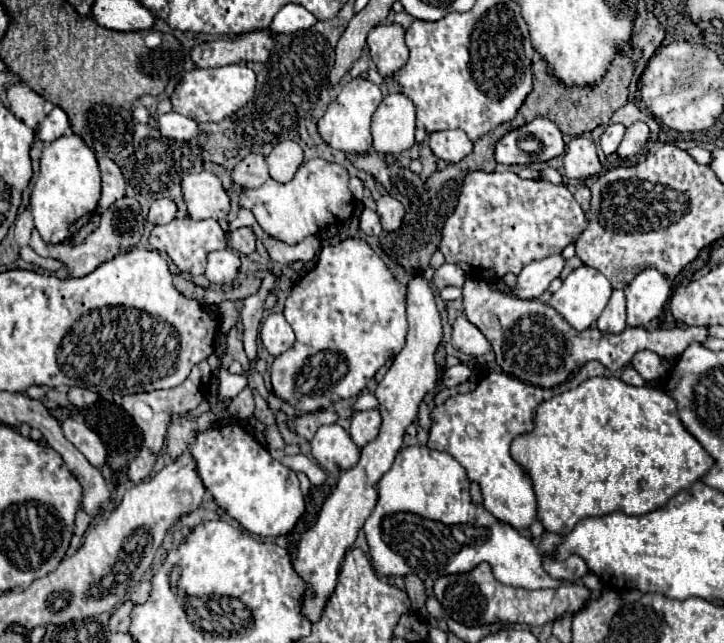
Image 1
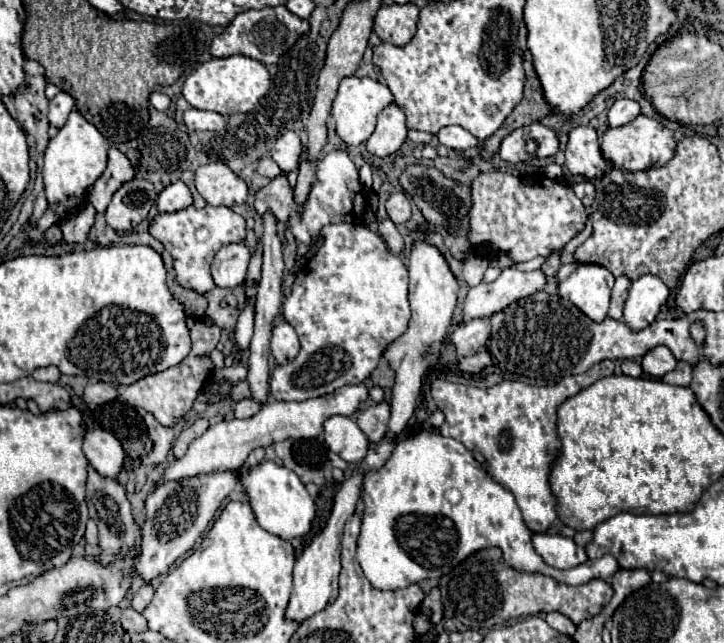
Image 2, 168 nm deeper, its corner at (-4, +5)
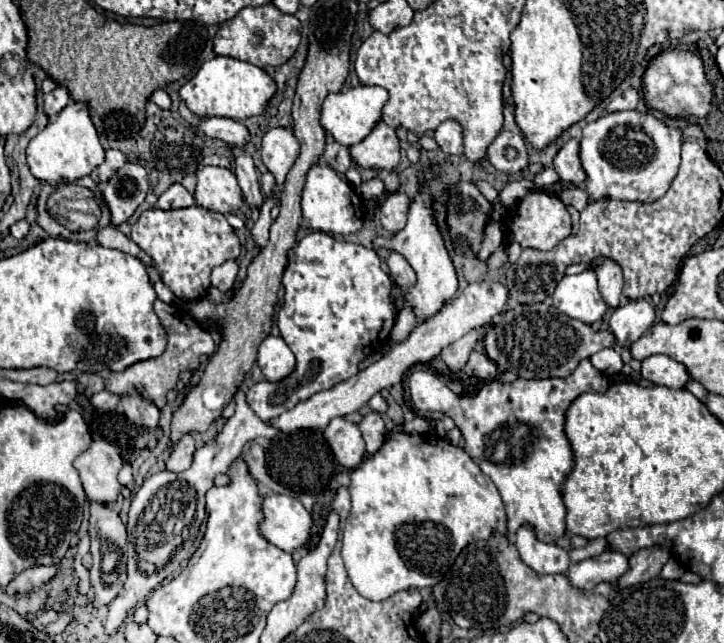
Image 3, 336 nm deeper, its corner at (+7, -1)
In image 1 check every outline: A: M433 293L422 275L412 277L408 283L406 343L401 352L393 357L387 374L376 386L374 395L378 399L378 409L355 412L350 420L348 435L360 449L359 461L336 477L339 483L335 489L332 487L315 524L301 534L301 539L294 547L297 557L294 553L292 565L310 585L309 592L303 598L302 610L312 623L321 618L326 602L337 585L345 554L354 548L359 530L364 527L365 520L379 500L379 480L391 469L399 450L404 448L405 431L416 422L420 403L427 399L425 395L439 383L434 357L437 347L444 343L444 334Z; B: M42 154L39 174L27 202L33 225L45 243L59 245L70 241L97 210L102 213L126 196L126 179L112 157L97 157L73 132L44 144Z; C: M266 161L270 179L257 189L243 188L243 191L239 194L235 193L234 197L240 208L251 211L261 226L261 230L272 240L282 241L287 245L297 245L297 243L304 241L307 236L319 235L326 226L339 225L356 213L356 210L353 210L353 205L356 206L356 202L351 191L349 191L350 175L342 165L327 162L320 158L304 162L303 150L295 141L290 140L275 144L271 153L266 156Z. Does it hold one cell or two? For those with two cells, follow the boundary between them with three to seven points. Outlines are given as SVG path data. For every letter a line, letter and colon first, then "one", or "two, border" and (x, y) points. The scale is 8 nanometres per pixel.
A: two, border (378, 409), (381, 417), (379, 430), (376, 436), (360, 450)
B: two, border (99, 157), (97, 165), (101, 179), (101, 192), (97, 201), (97, 209)
C: two, border (303, 161), (287, 182), (279, 182), (270, 178)

